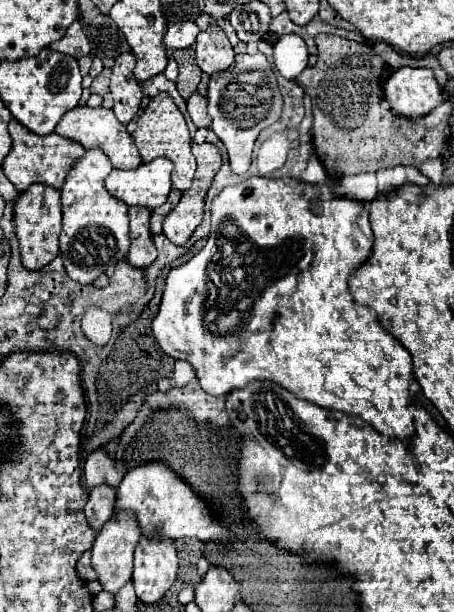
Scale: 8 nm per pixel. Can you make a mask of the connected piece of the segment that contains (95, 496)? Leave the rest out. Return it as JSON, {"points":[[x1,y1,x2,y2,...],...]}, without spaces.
{"points":[[100,485,98,489,92,489,90,491,90,497,88,497,88,503,84,507,84,513,86,513,86,519,88,519,88,525,100,533,102,527,106,525,106,521,112,519,112,509,114,509,114,497,116,497,116,491,108,485]]}

